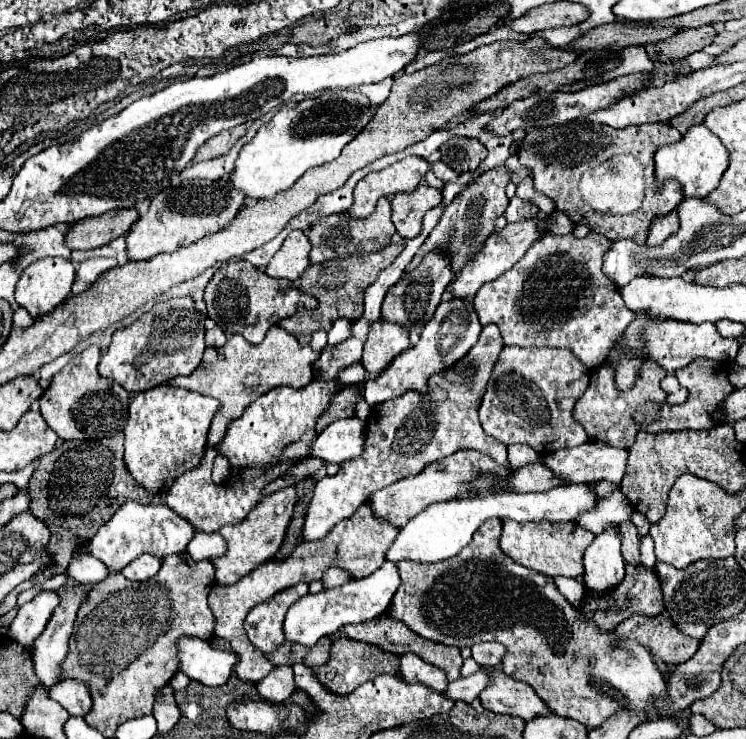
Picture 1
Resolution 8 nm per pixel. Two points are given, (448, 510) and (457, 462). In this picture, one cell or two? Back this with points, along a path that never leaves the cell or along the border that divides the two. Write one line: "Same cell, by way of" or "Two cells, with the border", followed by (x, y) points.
Two cells, with the border (410, 521), (410, 519), (413, 519), (418, 513), (421, 513), (426, 507), (434, 503), (452, 501), (452, 499), (459, 499), (463, 496), (474, 494)

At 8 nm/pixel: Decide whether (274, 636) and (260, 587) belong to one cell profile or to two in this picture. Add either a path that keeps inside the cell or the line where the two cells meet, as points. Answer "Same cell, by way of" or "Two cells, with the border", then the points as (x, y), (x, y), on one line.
Two cells, with the border (248, 616), (252, 607), (255, 607), (258, 603), (268, 601), (270, 597), (282, 591)

